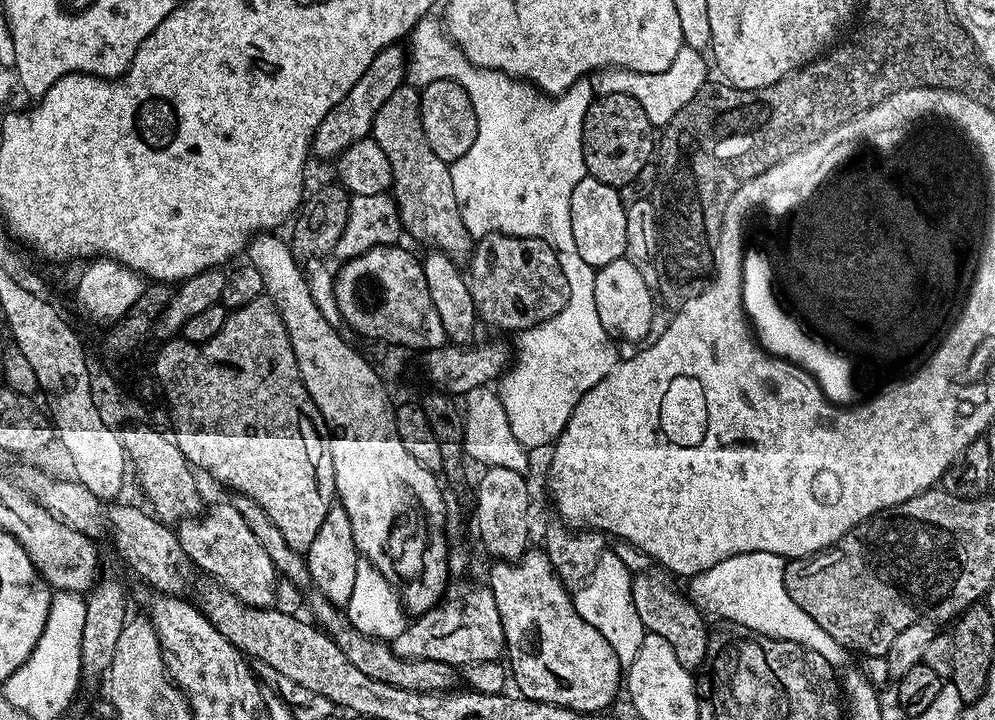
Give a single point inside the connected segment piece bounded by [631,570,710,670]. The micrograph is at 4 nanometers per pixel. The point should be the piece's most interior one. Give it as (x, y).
(662, 609)

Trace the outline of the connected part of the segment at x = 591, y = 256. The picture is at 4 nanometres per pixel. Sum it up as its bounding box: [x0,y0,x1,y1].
[570,175,627,268]

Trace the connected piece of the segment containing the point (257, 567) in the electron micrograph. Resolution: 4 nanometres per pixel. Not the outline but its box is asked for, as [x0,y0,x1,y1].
[178,502,278,608]

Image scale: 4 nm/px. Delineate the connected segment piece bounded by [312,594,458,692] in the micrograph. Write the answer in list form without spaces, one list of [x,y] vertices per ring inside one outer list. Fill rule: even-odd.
[[[319,594],[313,595],[313,597],[312,612],[316,615],[315,623],[332,637],[332,641],[342,650],[342,654],[346,654],[346,658],[350,658],[352,665],[358,670],[362,670],[362,674],[374,678],[374,682],[386,682],[390,686],[398,686],[415,692],[447,692],[457,687],[458,672],[453,665],[433,660],[402,658],[398,654],[394,654],[391,643],[375,640],[374,637],[362,634],[358,629],[352,627],[348,623],[347,615],[337,605]]]

